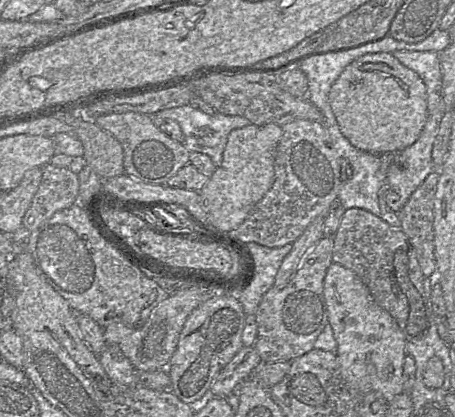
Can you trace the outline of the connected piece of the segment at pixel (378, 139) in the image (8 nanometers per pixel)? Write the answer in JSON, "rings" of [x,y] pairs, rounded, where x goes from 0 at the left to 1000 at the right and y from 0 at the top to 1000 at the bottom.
{"rings":[[[859,127],[804,129],[767,153],[730,204],[723,247],[754,326],[785,357],[815,369],[873,369],[908,348],[934,302],[938,223],[923,185]]]}

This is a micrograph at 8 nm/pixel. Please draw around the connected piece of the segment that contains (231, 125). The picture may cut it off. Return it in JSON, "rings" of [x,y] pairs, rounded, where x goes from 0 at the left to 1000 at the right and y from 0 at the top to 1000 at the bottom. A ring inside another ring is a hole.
{"rings":[[[415,252],[356,264],[327,278],[387,290],[404,326],[402,350],[415,365],[459,374],[475,403],[488,391],[505,317],[552,297],[545,285],[530,278],[503,278],[477,269],[457,276]],[[440,329],[448,336],[433,338]]]}

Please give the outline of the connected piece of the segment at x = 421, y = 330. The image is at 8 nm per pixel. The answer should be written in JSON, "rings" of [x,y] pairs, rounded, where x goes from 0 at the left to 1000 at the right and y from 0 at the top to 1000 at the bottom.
{"rings":[[[771,499],[758,504],[732,573],[732,631],[767,643],[789,662],[829,729],[868,765],[892,815],[919,820],[932,811],[941,784],[947,784],[945,712],[934,705],[930,691],[934,662],[892,561],[881,549],[864,549],[837,520],[807,504]]]}

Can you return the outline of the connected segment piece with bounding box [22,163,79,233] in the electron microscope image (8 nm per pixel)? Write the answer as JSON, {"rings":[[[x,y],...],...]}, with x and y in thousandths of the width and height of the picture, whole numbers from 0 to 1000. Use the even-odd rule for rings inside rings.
{"rings":[[[101,393],[84,453],[51,518],[51,559],[75,554],[125,506],[163,492],[171,458],[169,417],[145,400]]]}

